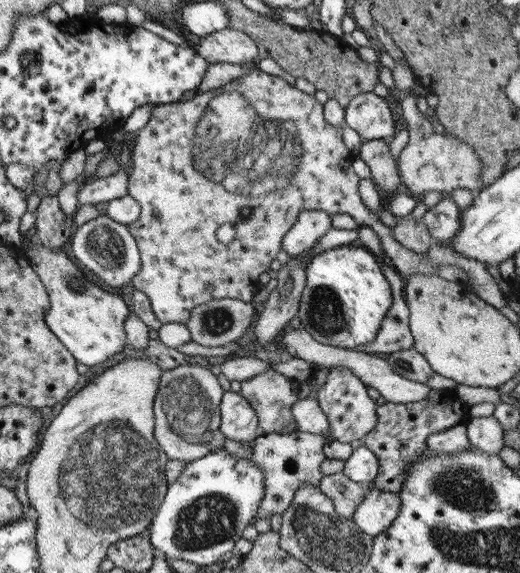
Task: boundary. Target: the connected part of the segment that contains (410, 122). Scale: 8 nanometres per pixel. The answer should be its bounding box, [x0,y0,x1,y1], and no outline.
[398,91,482,195]

